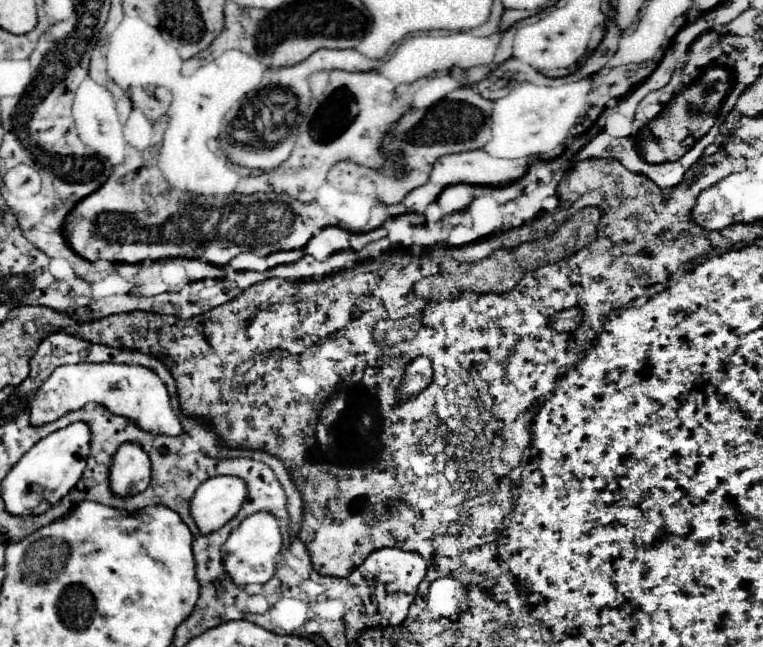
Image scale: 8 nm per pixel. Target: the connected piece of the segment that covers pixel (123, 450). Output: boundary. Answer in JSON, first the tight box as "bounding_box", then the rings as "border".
{"bounding_box":[110,442,152,496],"border":[[[124,442],[112,458],[110,488],[118,496],[134,496],[148,488],[152,468],[150,456],[138,442]]]}

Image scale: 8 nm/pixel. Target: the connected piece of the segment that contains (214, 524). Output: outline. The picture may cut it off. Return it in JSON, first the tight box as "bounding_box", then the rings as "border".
{"bounding_box":[190,476,248,534],"border":[[[214,476],[198,486],[190,510],[200,532],[208,534],[234,518],[248,496],[248,486],[238,476]]]}

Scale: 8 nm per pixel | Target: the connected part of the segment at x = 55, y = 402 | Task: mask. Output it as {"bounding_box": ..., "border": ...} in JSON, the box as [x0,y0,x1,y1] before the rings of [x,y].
{"bounding_box":[32,362,182,436],"border":[[[80,362],[58,366],[36,392],[36,398],[32,402],[32,424],[40,426],[46,422],[54,422],[66,412],[80,410],[88,402],[102,404],[114,414],[130,418],[146,432],[170,436],[182,434],[182,424],[170,406],[170,394],[162,378],[146,366],[116,362]]]}

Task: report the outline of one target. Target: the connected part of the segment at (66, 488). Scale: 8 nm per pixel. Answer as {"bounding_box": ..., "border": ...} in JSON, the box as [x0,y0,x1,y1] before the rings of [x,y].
{"bounding_box":[2,422,92,516],"border":[[[74,422],[42,438],[38,444],[34,444],[2,482],[2,498],[4,498],[6,510],[14,516],[42,514],[52,504],[60,502],[60,498],[66,496],[76,486],[76,482],[80,480],[86,468],[86,460],[90,454],[90,440],[92,440],[92,434],[88,424]]]}

